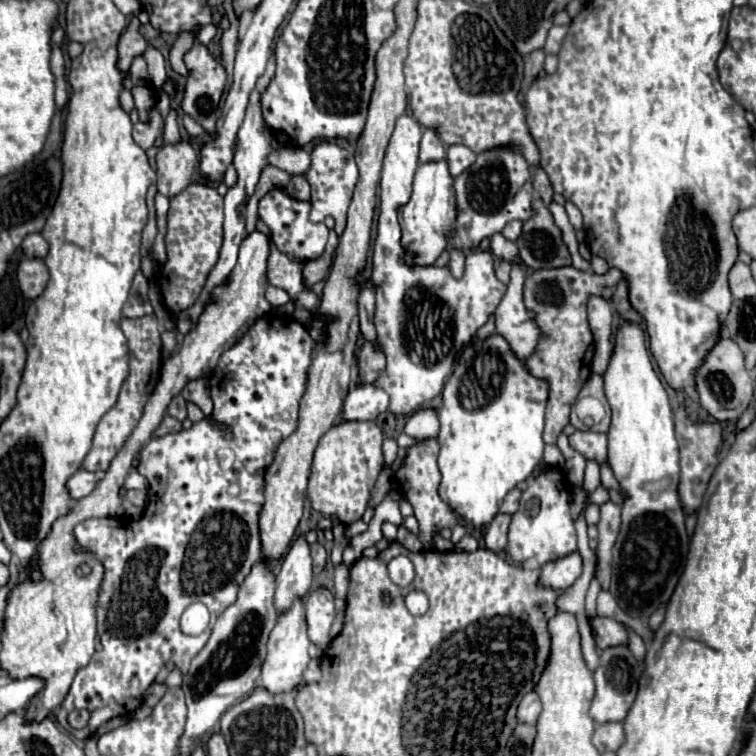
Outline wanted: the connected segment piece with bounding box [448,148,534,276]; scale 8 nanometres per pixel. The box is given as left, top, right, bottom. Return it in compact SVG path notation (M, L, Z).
M494 148L492 152L478 154L476 164L462 172L454 180L458 218L456 218L456 236L452 236L450 250L450 270L452 276L462 276L464 258L470 246L476 246L482 238L500 232L512 220L528 220L532 216L532 176L528 162L516 154L512 148Z

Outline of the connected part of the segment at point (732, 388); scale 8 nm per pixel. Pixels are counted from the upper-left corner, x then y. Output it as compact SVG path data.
M728 338L718 340L716 348L712 350L712 356L708 356L708 360L704 362L704 368L696 372L696 386L702 408L718 422L738 420L754 396L754 380L744 368L744 356L740 348Z

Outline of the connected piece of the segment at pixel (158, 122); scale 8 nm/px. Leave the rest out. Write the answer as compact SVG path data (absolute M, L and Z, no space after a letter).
M154 104L148 110L148 120L146 122L138 120L134 124L134 136L136 136L136 142L140 144L140 148L148 150L150 146L154 146L154 142L162 136L162 126L164 126L162 116L160 116L156 104Z

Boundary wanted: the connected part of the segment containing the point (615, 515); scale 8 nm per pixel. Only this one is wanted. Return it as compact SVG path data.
M604 502L600 506L600 522L598 522L598 566L596 566L596 578L602 588L608 588L610 584L610 562L612 562L612 544L616 542L620 530L620 506L614 502Z

